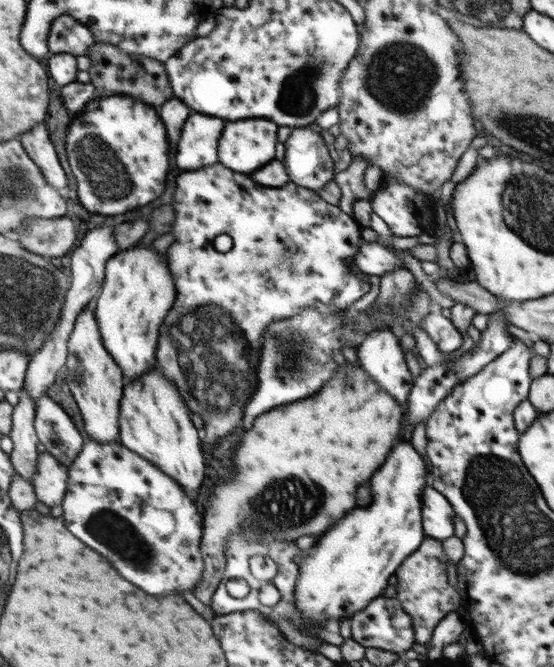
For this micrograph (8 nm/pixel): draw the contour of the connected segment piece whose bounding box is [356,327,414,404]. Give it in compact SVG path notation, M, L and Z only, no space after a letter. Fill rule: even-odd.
M380 328L380 330L374 330L374 332L366 334L366 337L360 341L356 349L358 363L366 371L366 374L372 376L372 380L384 392L388 392L396 402L404 404L408 400L414 378L411 377L406 365L405 352L402 350L402 346L400 346L400 336L390 330L390 328Z

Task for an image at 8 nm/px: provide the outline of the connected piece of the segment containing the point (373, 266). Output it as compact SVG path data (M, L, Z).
M365 240L360 243L354 261L360 268L360 272L372 276L381 277L386 271L396 269L396 267L406 268L403 260L395 254L394 250L380 243L369 243Z

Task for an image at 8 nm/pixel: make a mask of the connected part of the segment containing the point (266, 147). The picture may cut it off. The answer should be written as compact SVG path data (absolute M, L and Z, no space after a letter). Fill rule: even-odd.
M261 118L228 122L228 132L220 140L220 164L250 176L275 158L278 127Z

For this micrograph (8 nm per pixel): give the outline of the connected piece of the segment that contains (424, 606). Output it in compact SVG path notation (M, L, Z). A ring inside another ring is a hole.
M425 537L422 545L397 568L398 579L396 598L409 613L414 627L417 644L426 646L431 641L436 625L449 612L457 610L461 604L460 593L450 586L447 576L448 558L443 544L434 538Z

